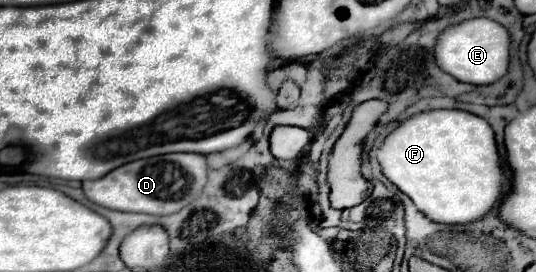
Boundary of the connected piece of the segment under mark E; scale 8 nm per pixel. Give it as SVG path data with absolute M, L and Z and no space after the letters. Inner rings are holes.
M471 18L459 22L457 26L449 26L449 30L443 30L441 38L437 38L437 48L433 56L437 58L441 70L453 74L453 78L479 86L479 84L491 84L507 74L509 44L511 44L509 32L499 22L489 18Z

